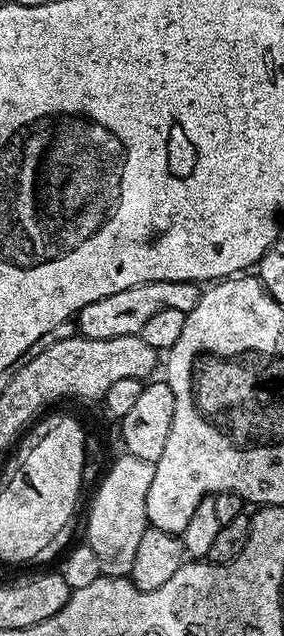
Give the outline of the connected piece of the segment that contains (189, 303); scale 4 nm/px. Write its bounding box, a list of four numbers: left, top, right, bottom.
[76,282,201,340]

